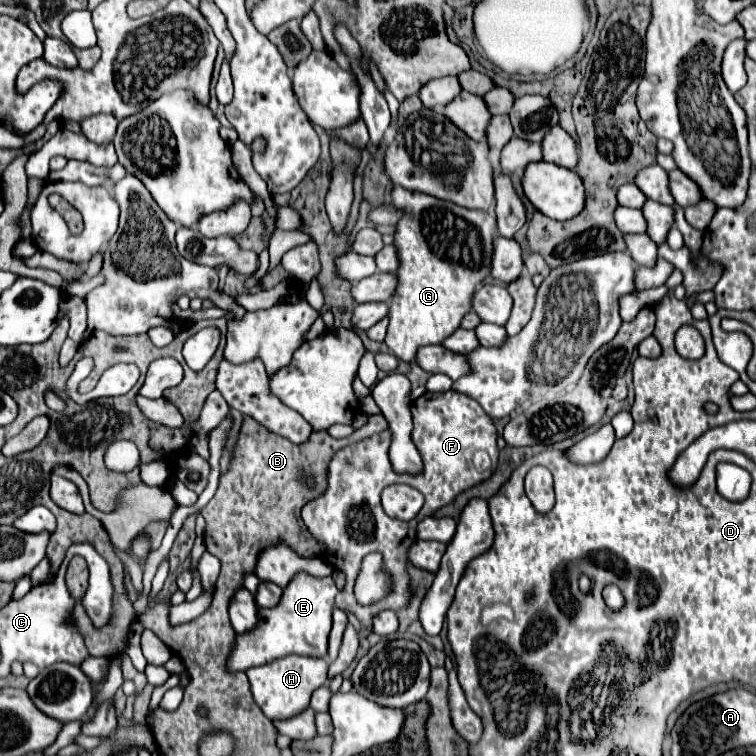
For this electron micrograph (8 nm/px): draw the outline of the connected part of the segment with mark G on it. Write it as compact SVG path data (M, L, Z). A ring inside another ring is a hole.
M402 186L392 188L390 202L402 210L402 218L394 232L400 264L396 270L398 286L388 306L390 324L386 346L400 360L414 362L420 346L440 344L448 334L460 328L460 318L470 312L476 284L490 276L496 218Z

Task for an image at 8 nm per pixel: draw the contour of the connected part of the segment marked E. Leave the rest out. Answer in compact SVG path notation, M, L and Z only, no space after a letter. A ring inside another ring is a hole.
M306 572L296 574L296 578L292 578L288 586L282 590L280 602L274 608L258 608L258 624L244 634L236 634L234 646L226 660L226 670L248 670L252 666L260 666L286 654L324 658L328 650L328 634L332 628L332 608L336 594L338 590L330 576L314 578Z

